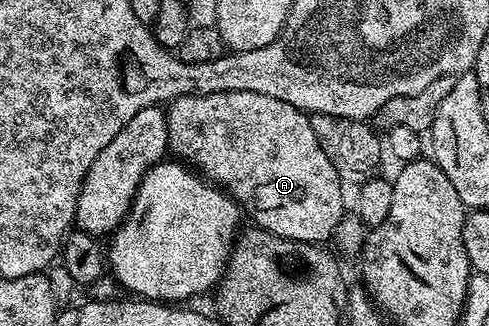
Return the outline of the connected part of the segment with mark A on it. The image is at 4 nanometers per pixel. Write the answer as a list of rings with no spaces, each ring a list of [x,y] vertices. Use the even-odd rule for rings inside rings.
[[[228,91],[227,93],[213,93],[212,95],[196,95],[189,93],[183,97],[177,97],[169,102],[166,109],[166,122],[168,123],[168,139],[170,140],[169,152],[175,158],[181,159],[187,166],[193,167],[207,181],[218,186],[219,189],[226,190],[239,206],[248,214],[255,226],[259,229],[266,229],[272,235],[292,239],[293,241],[303,241],[304,243],[326,243],[326,240],[333,238],[338,231],[338,225],[342,222],[344,208],[342,209],[342,188],[344,182],[339,177],[336,169],[332,167],[331,160],[324,155],[320,142],[316,139],[316,134],[312,129],[309,116],[301,109],[292,107],[280,99],[272,99],[272,95],[256,95],[256,91]]]

